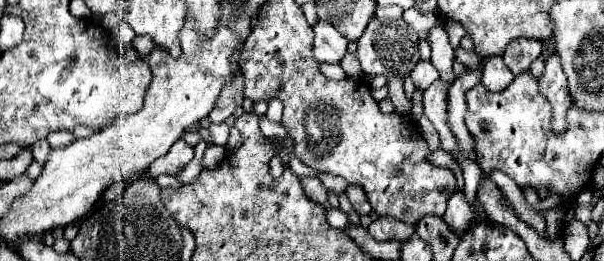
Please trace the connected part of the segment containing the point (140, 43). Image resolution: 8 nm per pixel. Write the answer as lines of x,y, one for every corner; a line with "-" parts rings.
141,35
141,37
135,37
135,39
133,39
133,47
137,49
139,57
141,57
141,59
145,59
145,57
151,53
151,49
153,49
155,45
153,45
153,39
151,39
151,37

